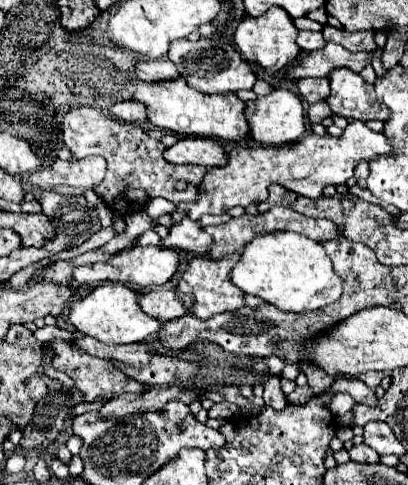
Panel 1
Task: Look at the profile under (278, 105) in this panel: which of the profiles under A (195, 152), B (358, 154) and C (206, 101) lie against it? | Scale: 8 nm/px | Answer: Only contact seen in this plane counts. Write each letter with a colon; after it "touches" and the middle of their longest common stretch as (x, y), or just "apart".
A: apart
B: touches (285, 143)
C: touches (247, 119)

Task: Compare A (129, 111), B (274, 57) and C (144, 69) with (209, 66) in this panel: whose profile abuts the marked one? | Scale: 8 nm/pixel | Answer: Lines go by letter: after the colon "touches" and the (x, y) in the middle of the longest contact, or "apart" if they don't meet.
A: apart
B: touches (242, 55)
C: touches (175, 65)

